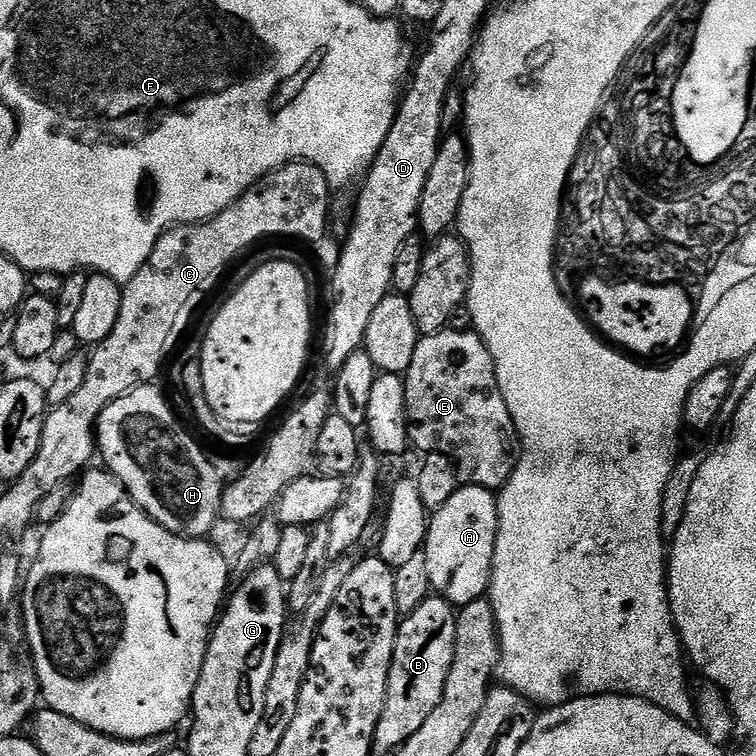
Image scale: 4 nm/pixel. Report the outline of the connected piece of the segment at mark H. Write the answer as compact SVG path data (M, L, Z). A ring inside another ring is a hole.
M156 386L135 388L122 398L110 402L96 421L98 452L108 465L107 471L119 480L133 502L154 522L179 536L204 538L220 516L222 483L214 465L208 461L200 444L176 421L168 400Z

